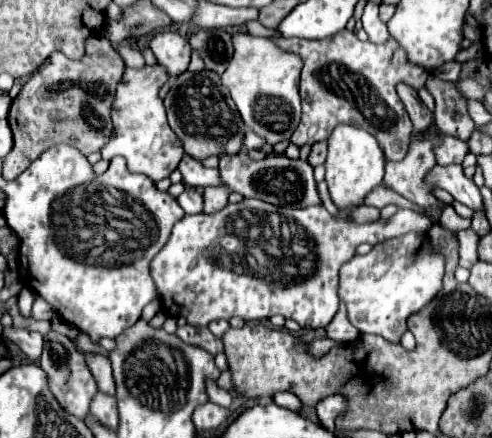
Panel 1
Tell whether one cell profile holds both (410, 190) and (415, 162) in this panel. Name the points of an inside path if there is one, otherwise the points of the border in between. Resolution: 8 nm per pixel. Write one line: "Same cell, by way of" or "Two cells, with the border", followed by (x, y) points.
Same cell, by way of (415, 176)

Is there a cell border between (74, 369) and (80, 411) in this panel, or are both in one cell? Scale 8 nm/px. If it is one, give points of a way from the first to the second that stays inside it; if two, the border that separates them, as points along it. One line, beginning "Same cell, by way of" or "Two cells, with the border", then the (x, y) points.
Same cell, by way of (81, 390)

